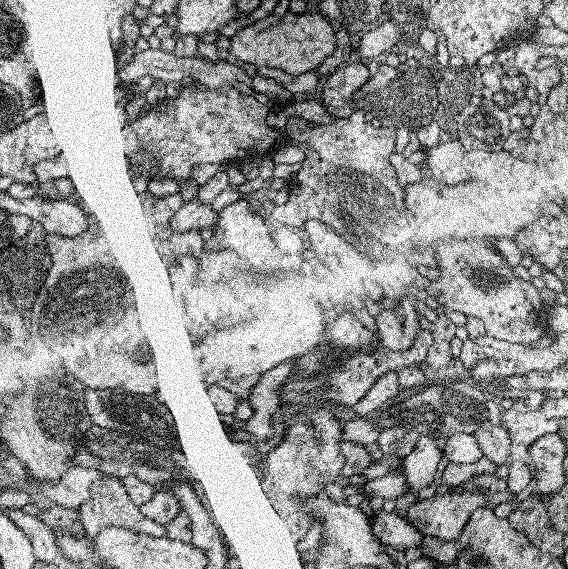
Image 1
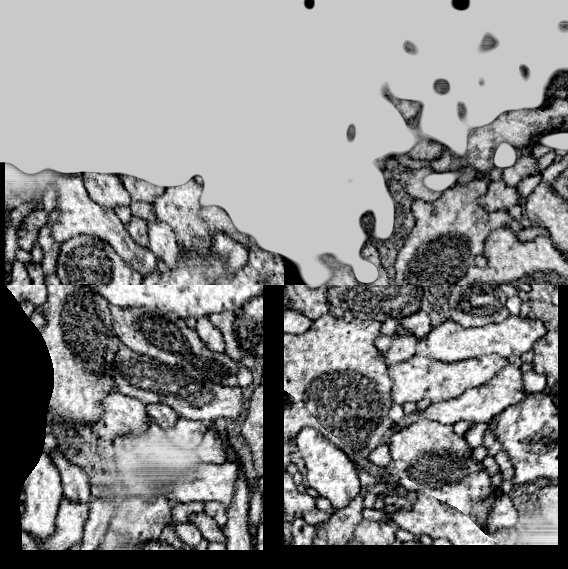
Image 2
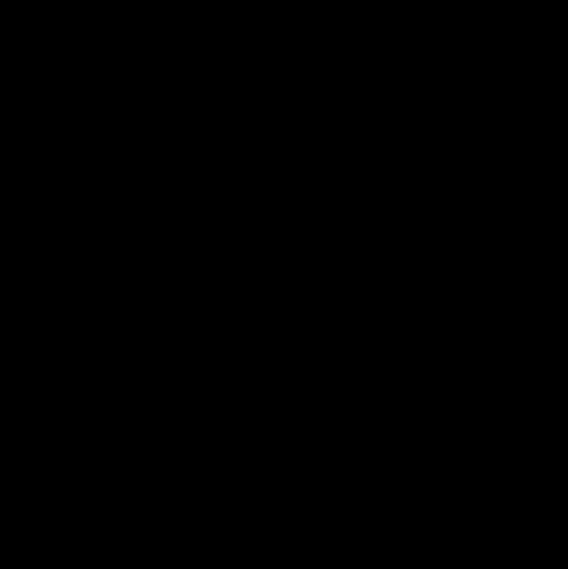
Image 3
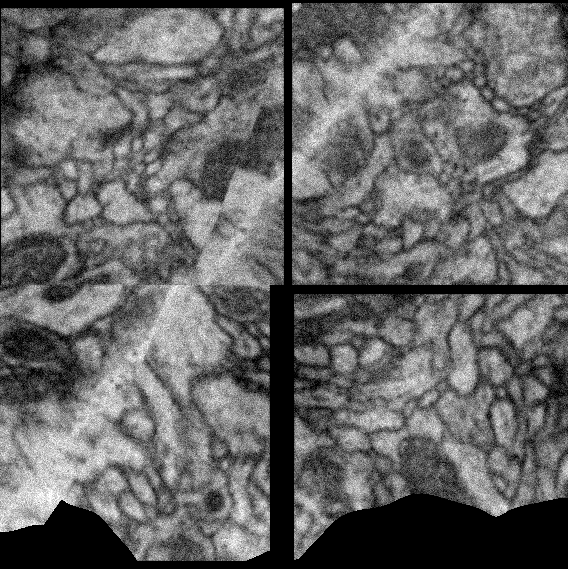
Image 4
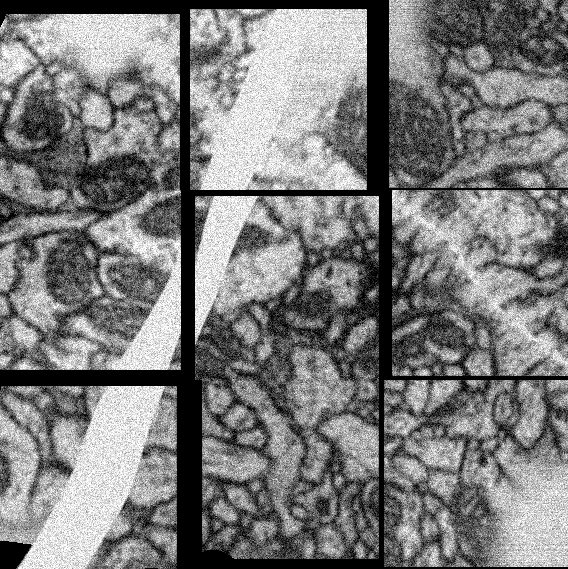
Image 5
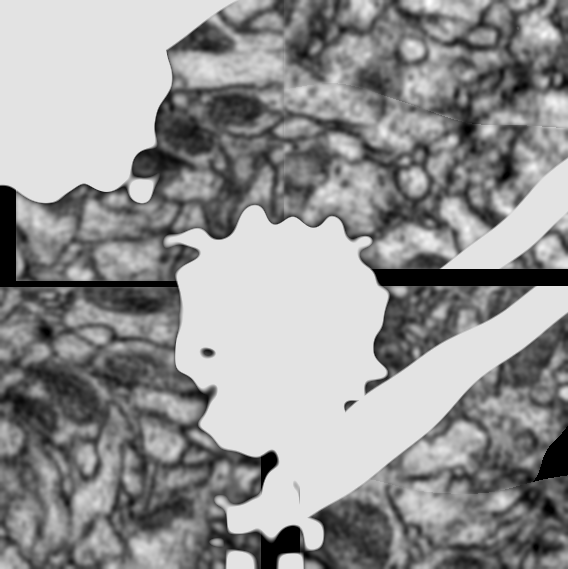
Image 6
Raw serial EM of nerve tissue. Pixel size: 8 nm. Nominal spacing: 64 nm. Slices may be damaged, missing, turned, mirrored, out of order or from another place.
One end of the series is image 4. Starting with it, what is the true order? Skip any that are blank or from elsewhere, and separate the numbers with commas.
4, 5, 1, 2, 6

